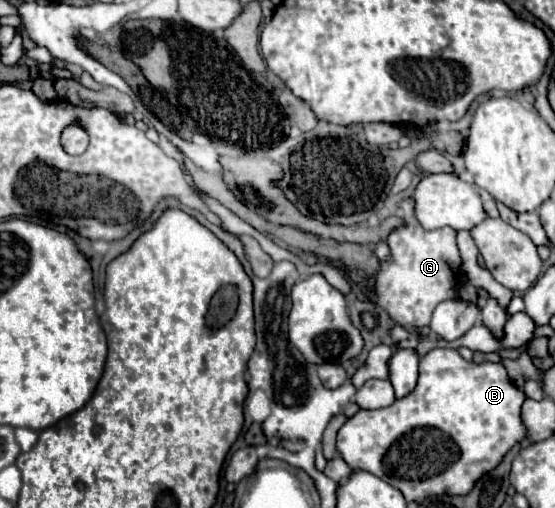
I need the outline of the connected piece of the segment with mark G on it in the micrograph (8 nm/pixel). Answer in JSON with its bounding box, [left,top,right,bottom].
[377,199,459,327]

